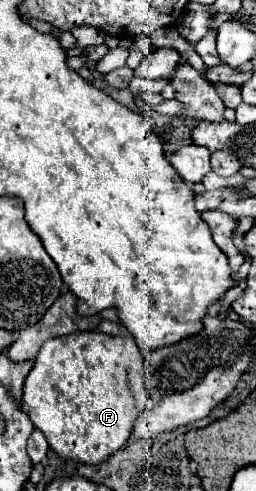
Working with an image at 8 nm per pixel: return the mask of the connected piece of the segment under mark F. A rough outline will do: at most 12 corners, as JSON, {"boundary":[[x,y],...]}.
{"boundary":[[129,335],[49,339],[21,403],[59,457],[99,465],[153,407]]}

